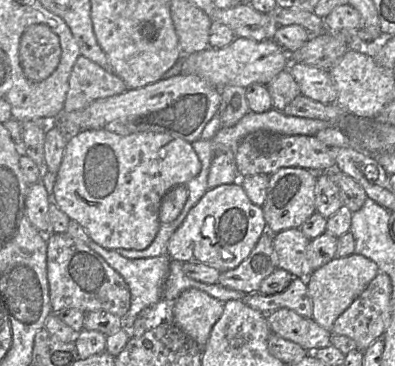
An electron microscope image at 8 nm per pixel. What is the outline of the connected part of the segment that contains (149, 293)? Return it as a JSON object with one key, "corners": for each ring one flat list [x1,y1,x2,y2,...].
{"corners":[[91,238,85,243,90,249,98,253,113,269,115,269,124,278,129,286,131,294,130,308,125,316,123,316,123,328,129,332,137,314,142,309,153,305,162,299,162,290,169,273,171,258,168,255,136,259,128,258,123,257,117,250,104,248]]}

